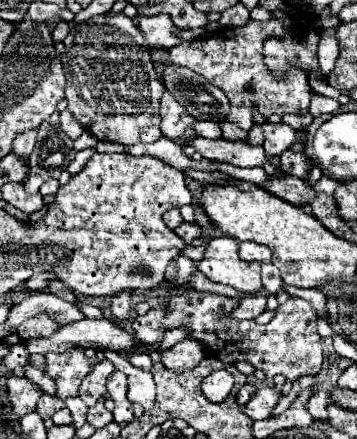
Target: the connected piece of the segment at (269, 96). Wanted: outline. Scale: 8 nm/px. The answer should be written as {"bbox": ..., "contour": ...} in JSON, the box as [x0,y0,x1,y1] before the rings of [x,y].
{"bbox":[169,18,311,130],"contour":[[[271,18],[271,22],[249,20],[245,26],[225,30],[209,38],[179,42],[177,46],[169,48],[171,60],[191,68],[193,72],[201,72],[205,80],[219,86],[231,102],[231,112],[227,120],[235,122],[243,130],[251,128],[253,106],[257,106],[257,110],[261,110],[261,114],[265,114],[267,118],[271,114],[305,116],[309,112],[307,108],[311,100],[311,88],[305,72],[289,72],[285,78],[277,80],[273,78],[273,74],[269,74],[269,68],[263,62],[263,42],[277,34],[277,26],[281,26],[277,18]]]}

